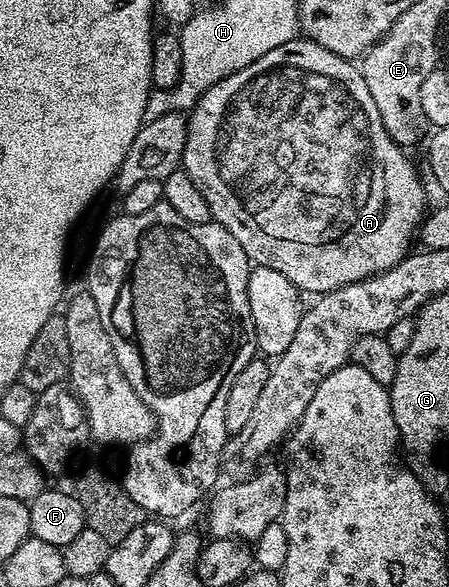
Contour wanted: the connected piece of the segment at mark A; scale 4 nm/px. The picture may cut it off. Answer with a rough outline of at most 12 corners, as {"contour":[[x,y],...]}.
{"contour":[[291,39],[181,168],[298,290],[391,270],[425,188],[354,61]]}

